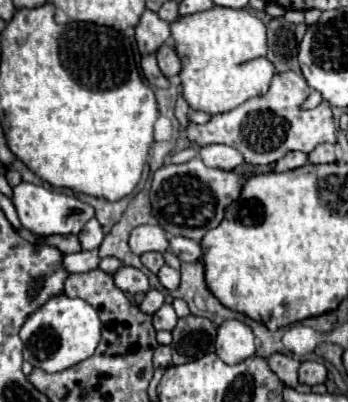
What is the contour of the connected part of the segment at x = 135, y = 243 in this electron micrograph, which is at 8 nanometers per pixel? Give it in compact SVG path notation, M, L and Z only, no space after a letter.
M158 224L136 226L136 230L132 230L132 234L130 234L128 244L136 256L142 256L144 252L150 252L150 250L166 252L170 246L166 232Z

